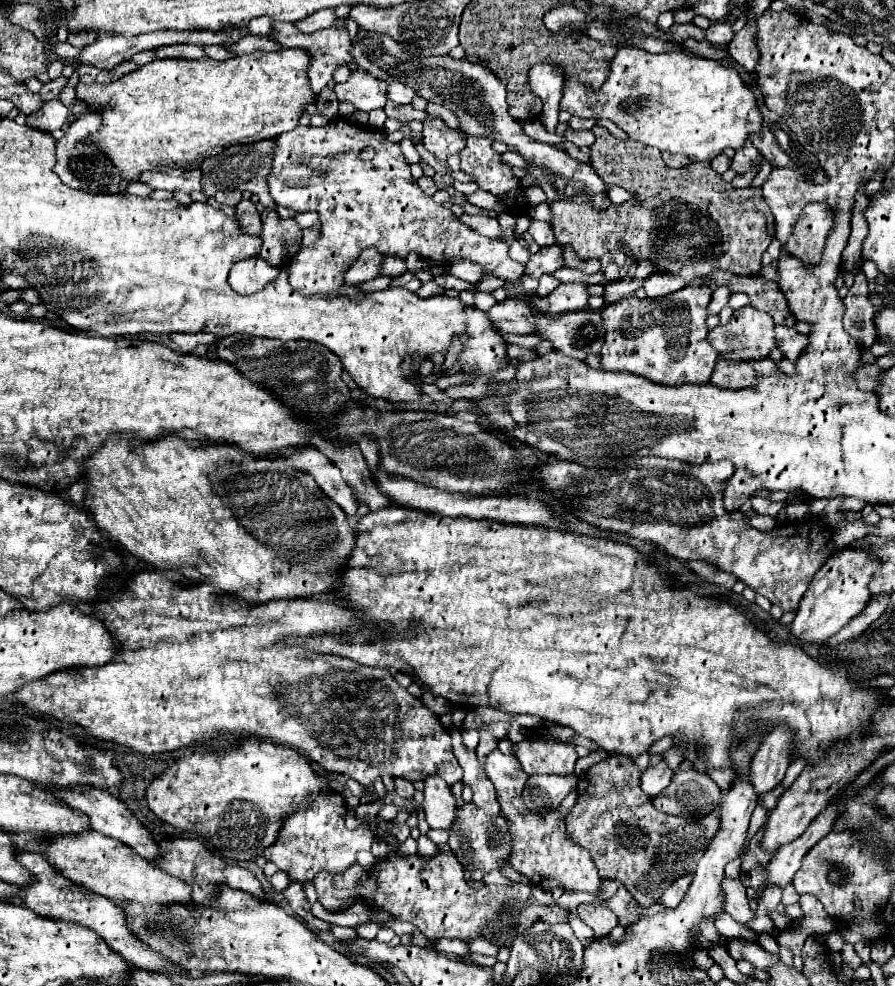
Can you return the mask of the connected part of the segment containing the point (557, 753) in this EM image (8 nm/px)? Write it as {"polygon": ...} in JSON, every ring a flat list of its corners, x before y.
{"polygon":[[527,738,517,744,515,756,527,774,561,774,573,772,577,762,575,744,557,740]]}

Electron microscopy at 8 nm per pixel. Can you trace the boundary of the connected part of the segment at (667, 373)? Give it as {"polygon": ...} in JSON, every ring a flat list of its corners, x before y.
{"polygon":[[699,280,663,298,621,298,603,308,607,330,601,350,601,368,609,372,631,372,657,384,705,384,717,360,715,348,707,340,707,304,711,288]]}

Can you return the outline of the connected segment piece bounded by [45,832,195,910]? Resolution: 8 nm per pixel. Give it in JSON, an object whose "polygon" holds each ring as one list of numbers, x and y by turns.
{"polygon":[[93,832,87,838,55,838,45,858,71,882,85,886,87,890,99,896,111,898,115,904,177,902,187,910,195,910,195,902,191,898,191,886,163,872,153,862,139,858,139,854,135,854,129,846,117,844,113,838,107,838,99,832]]}

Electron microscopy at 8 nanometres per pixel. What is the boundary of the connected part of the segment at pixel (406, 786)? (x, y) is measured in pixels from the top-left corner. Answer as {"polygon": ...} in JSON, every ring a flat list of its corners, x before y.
{"polygon":[[395,778,395,792,399,796,403,796,403,798,413,798,415,786,409,780,405,780,405,778]]}

